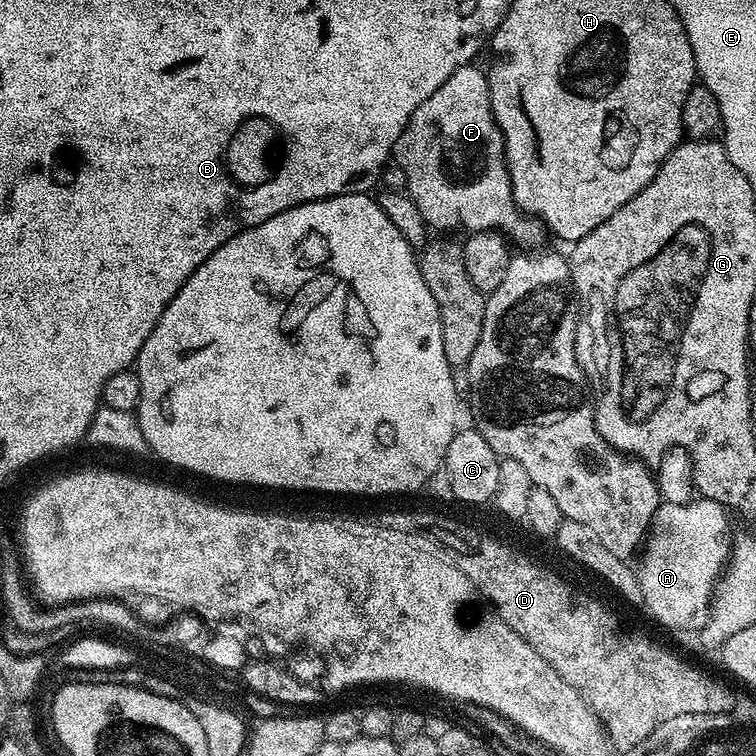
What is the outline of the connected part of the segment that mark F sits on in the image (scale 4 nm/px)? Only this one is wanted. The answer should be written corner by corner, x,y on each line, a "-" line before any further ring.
476,67
454,70
454,74
450,74
450,78
446,78
446,82
442,82
442,86
438,86
422,106
418,106
418,110
414,110
406,130
402,130
396,143
394,164
404,171
404,180
408,183
406,192
421,210
429,229
465,228
468,234
499,230
509,241
536,244
542,233
541,225
525,215
512,196
512,176
504,154
504,136
492,113
488,78
483,67

